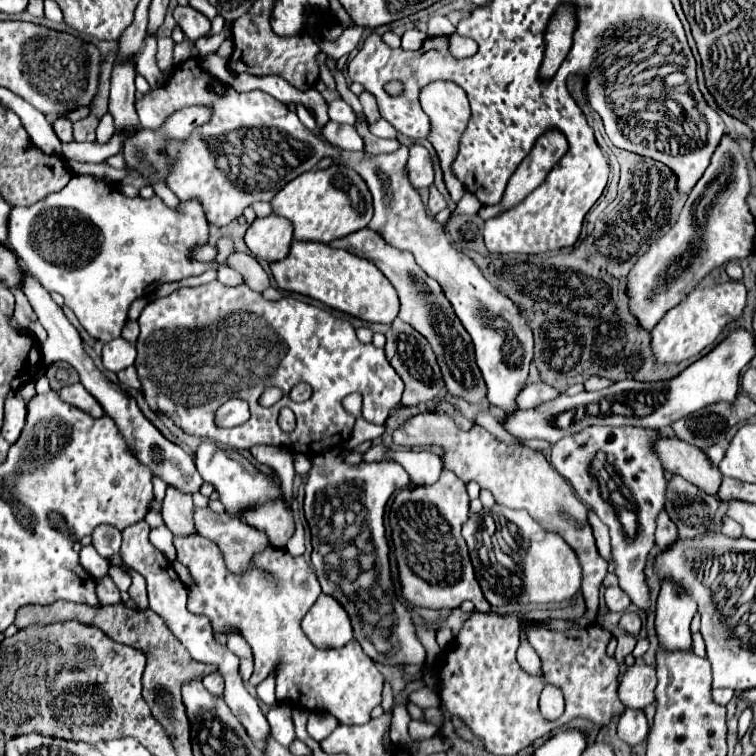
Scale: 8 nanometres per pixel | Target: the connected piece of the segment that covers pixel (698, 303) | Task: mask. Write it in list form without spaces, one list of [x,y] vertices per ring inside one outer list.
[[[727,281],[709,289],[695,289],[685,301],[665,313],[665,317],[651,331],[651,349],[657,365],[681,363],[695,357],[705,347],[713,345],[721,331],[743,315],[747,305],[747,289],[741,281]]]

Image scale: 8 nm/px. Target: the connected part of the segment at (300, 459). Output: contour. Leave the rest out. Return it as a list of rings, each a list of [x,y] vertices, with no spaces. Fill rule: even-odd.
[[[299,453],[295,455],[294,467],[296,473],[304,477],[311,469],[311,461],[306,455]]]

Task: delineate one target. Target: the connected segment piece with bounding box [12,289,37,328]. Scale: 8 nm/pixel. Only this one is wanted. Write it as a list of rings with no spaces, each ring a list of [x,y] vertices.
[[[14,289],[12,293],[15,297],[14,316],[21,327],[27,328],[37,320],[37,316],[21,290]]]

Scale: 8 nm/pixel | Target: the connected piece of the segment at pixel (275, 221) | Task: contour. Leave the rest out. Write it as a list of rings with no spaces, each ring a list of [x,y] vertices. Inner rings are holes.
[[[281,215],[255,219],[245,235],[245,243],[253,251],[253,255],[269,263],[285,259],[287,249],[291,249],[291,241],[293,241],[293,225]]]

